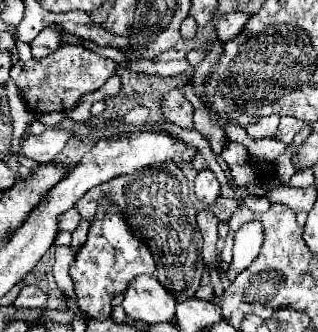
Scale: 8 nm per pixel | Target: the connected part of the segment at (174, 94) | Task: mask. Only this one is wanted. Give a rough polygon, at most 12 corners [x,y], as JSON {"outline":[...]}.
{"outline":[[182,89],[164,95],[160,115],[182,129],[194,129],[194,107]]}

